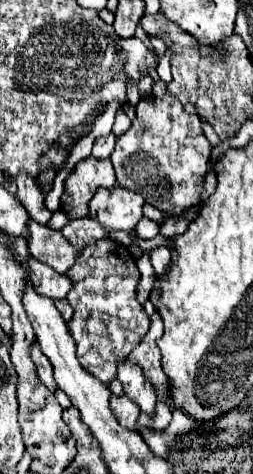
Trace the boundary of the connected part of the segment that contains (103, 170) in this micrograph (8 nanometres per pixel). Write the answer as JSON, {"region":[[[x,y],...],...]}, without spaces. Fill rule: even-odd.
{"region":[[[88,157],[80,161],[66,179],[66,189],[62,195],[64,211],[72,219],[88,217],[88,201],[92,199],[94,191],[98,187],[114,187],[114,185],[116,177],[110,159]]]}

